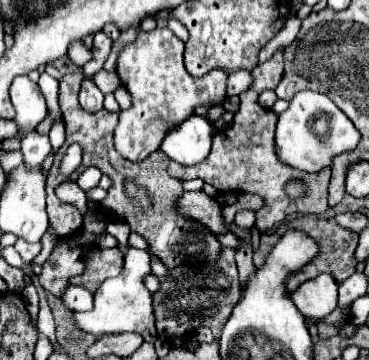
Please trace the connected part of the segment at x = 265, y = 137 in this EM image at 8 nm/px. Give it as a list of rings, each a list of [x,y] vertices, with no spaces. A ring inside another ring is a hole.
[[[277,52],[265,64],[257,64],[253,68],[253,74],[257,74],[255,82],[251,84],[251,88],[239,96],[241,108],[235,114],[235,122],[229,128],[225,128],[213,136],[211,154],[195,166],[183,166],[179,162],[171,162],[167,172],[179,180],[201,178],[207,184],[213,184],[217,190],[243,190],[243,192],[259,194],[265,200],[265,206],[257,212],[257,226],[259,226],[259,230],[269,230],[275,224],[283,222],[289,214],[297,214],[297,212],[301,212],[301,214],[323,214],[329,208],[327,188],[329,188],[331,170],[325,168],[317,174],[309,174],[309,172],[301,172],[297,168],[285,166],[277,158],[274,137],[278,116],[273,110],[261,108],[257,104],[257,96],[265,89],[275,90],[281,81],[283,77],[283,52]],[[259,76],[261,76],[261,82],[259,82]],[[291,178],[303,178],[309,182],[311,190],[309,190],[307,198],[299,198],[297,202],[293,202],[285,196],[283,186]]]

